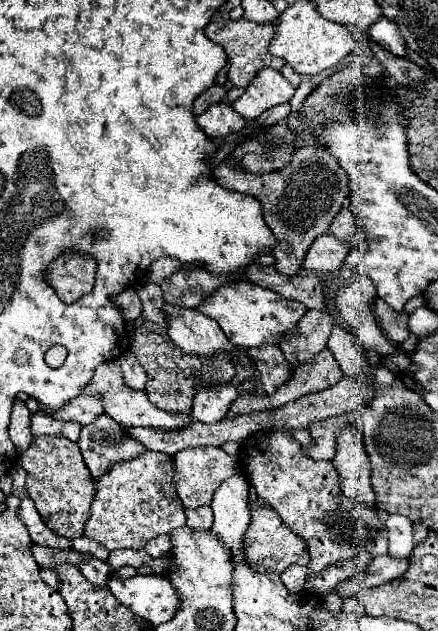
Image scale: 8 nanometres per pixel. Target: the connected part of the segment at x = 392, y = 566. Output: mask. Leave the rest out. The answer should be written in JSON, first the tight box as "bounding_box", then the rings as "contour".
{"bounding_box":[361,556,407,588],"contour":[[[381,556],[381,558],[371,560],[371,572],[367,572],[367,576],[363,576],[361,584],[363,584],[363,588],[373,588],[387,580],[403,576],[405,570],[407,570],[407,560]]]}

